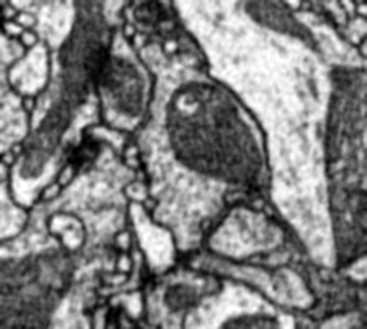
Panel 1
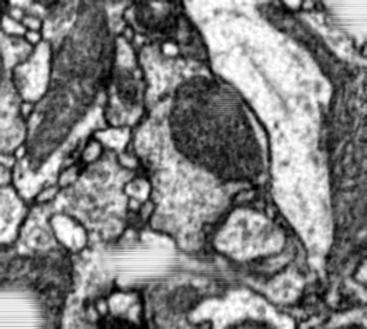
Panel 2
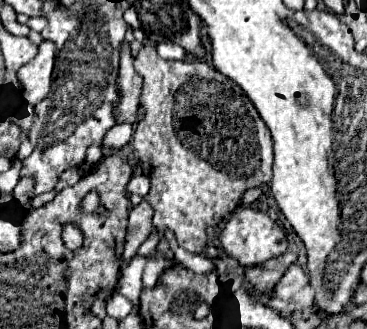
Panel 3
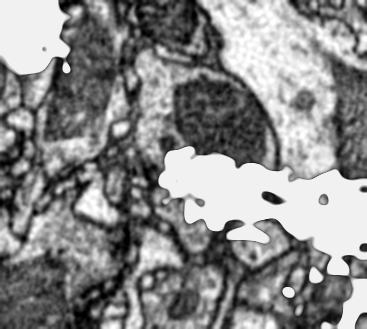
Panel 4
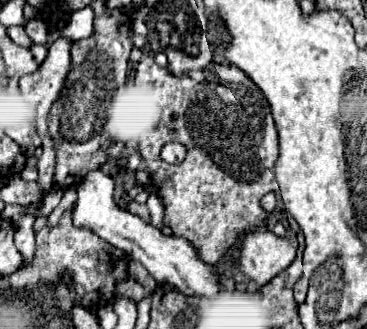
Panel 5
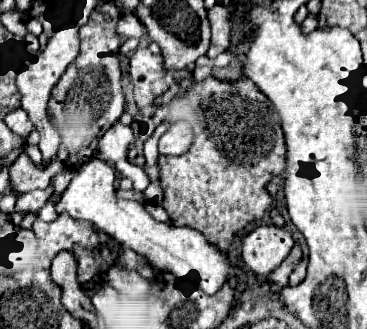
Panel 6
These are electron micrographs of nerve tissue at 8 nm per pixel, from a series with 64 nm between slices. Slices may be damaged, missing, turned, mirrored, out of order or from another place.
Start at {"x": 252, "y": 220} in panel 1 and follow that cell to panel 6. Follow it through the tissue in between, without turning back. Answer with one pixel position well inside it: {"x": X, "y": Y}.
{"x": 267, "y": 247}

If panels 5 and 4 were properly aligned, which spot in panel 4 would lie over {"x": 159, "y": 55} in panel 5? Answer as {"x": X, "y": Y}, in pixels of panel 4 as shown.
{"x": 156, "y": 44}

